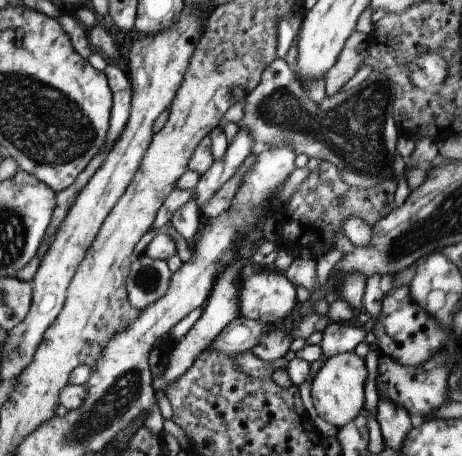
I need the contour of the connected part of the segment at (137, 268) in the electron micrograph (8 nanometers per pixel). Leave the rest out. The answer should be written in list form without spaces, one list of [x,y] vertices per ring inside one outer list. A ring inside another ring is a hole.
[[[141,254],[132,261],[126,278],[128,300],[134,308],[144,310],[162,296],[166,296],[172,272],[165,260]]]

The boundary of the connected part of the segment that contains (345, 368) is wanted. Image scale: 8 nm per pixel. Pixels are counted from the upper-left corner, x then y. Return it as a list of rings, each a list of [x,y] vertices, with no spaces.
[[[354,351],[334,355],[324,361],[320,371],[313,378],[311,398],[314,408],[322,420],[332,424],[338,431],[346,424],[350,424],[352,420],[356,420],[360,414],[365,414],[368,368],[364,359]]]

